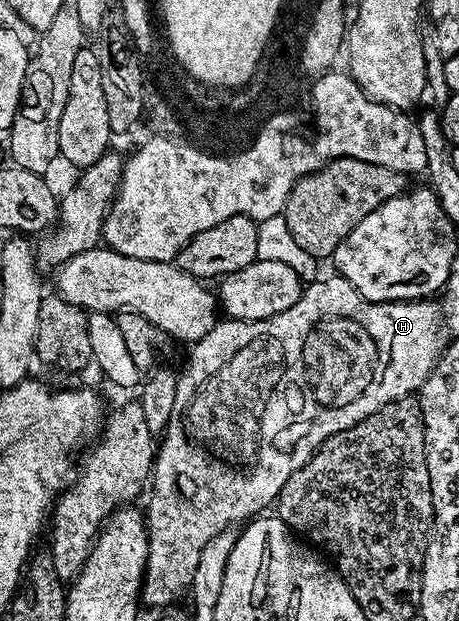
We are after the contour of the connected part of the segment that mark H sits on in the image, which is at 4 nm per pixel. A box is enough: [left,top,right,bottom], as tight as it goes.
[141,275,441,605]

